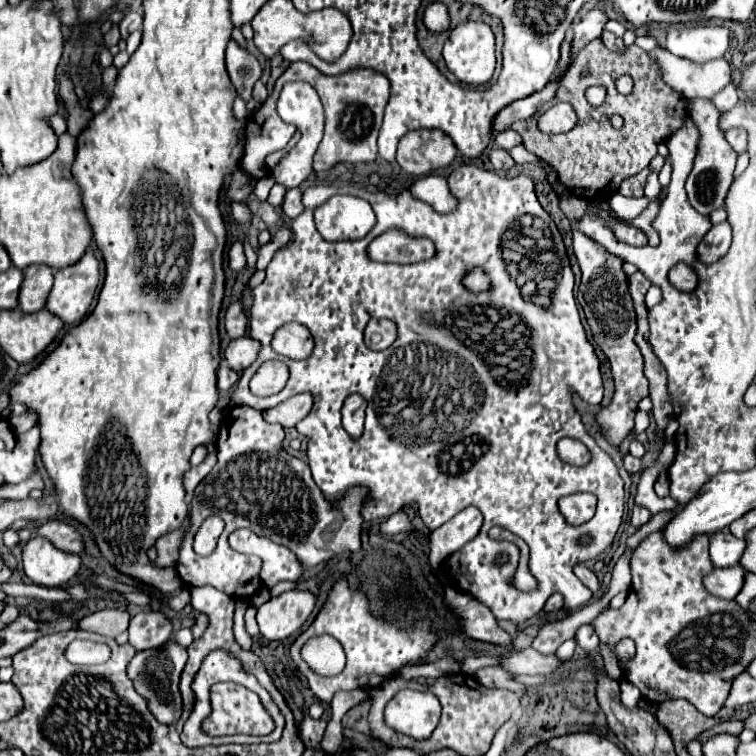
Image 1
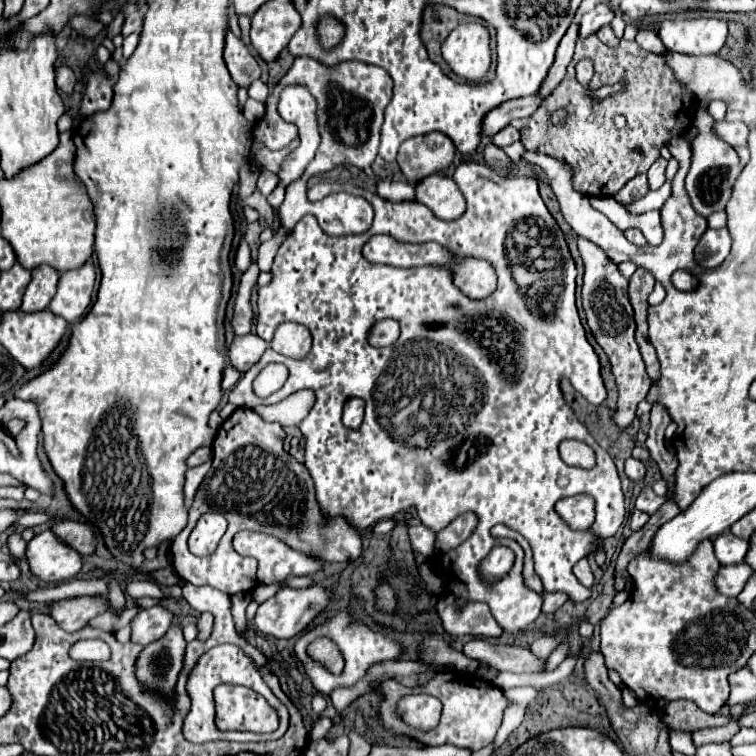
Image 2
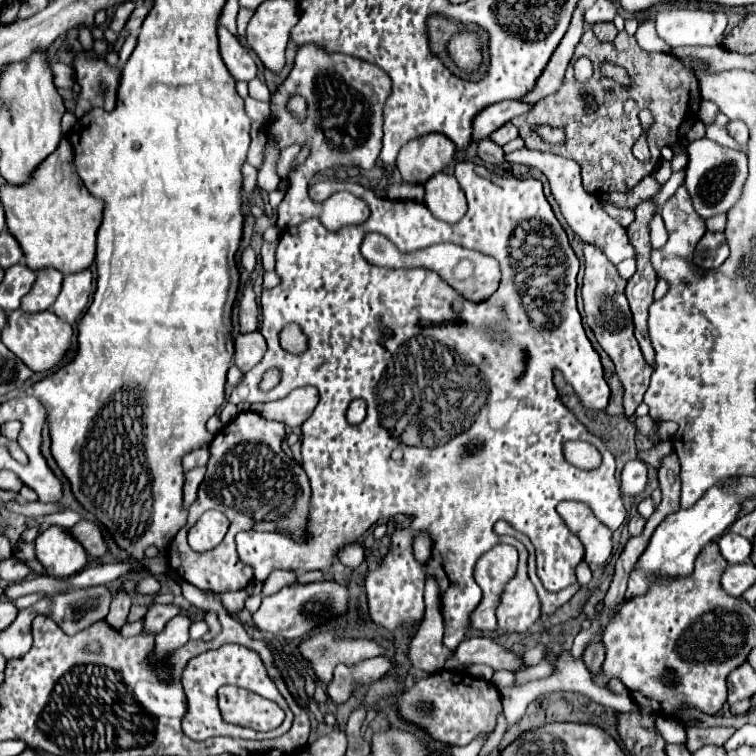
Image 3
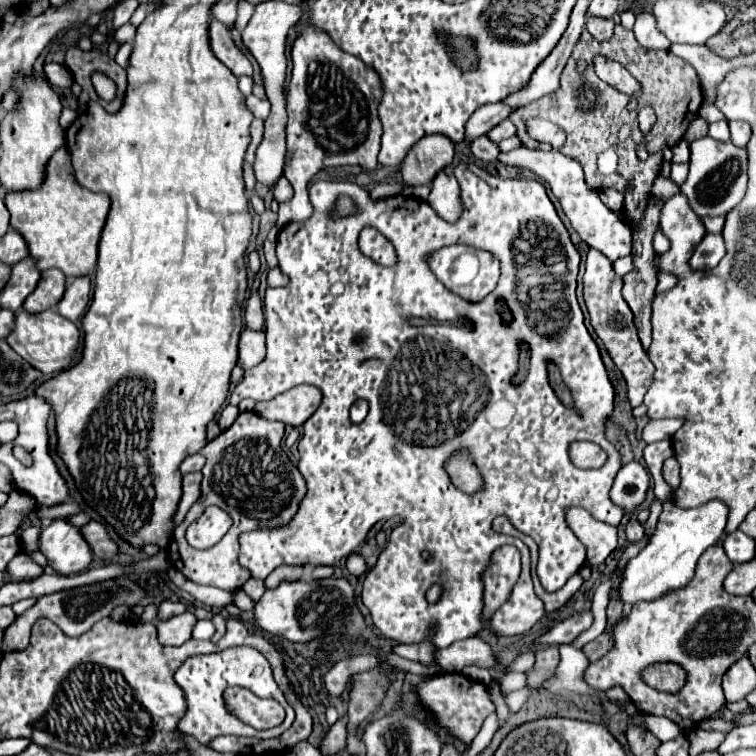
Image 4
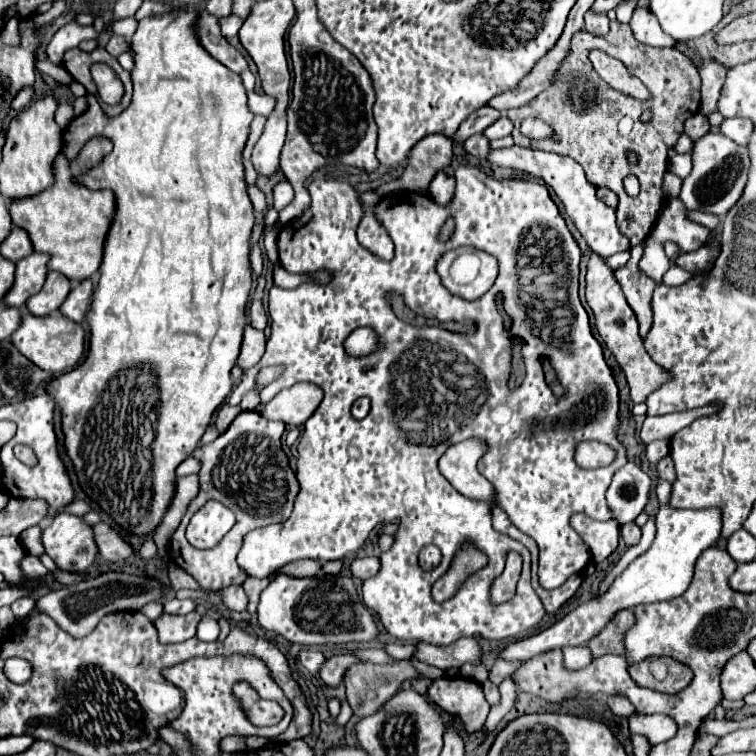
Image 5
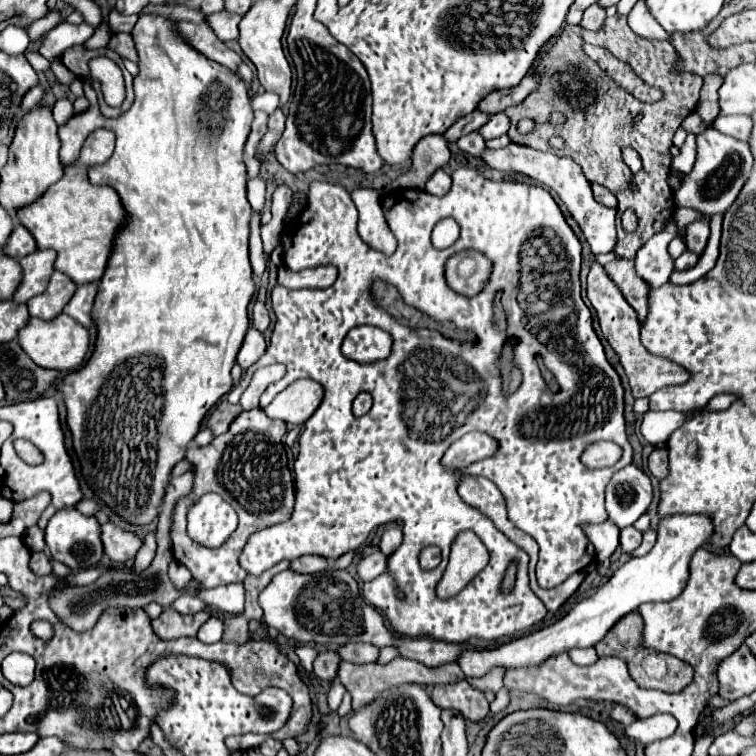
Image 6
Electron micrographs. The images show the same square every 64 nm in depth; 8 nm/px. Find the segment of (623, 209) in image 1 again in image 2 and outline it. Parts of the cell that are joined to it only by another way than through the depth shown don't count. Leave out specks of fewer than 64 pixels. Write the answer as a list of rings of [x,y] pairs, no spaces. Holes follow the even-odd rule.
[[[666,180],[664,186],[648,192],[642,200],[632,202],[632,204],[624,204],[624,206],[628,212],[634,212],[634,214],[642,214],[648,210],[660,210],[664,206],[664,202],[670,198],[670,194],[672,194],[672,180]]]

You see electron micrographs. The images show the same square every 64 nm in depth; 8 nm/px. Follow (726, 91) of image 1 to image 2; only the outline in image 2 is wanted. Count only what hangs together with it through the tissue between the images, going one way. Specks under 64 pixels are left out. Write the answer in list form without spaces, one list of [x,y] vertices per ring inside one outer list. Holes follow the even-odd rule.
[[[720,100],[709,102],[708,111],[715,120],[724,120],[726,116],[726,103]]]

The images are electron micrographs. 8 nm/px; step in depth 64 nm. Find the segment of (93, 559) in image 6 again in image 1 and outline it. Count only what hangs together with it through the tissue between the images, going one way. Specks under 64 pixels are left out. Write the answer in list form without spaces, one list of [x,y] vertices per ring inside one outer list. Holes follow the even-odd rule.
[[[34,536],[22,548],[26,576],[40,586],[62,586],[80,570],[80,556],[56,548],[48,538]]]

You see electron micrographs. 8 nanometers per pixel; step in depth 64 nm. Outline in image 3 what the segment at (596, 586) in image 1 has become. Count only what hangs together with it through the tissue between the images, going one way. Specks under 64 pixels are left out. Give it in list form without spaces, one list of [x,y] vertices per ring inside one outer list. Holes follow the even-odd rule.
[[[582,560],[575,570],[577,581],[581,586],[587,585],[592,579],[592,572],[589,565]]]

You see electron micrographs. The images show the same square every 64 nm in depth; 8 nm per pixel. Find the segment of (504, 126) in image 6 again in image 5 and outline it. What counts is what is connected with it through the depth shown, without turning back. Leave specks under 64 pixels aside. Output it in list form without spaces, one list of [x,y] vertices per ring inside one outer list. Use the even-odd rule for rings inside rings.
[[[502,114],[494,124],[490,124],[482,134],[488,138],[488,140],[496,140],[496,138],[504,138],[512,132],[512,122],[506,118],[506,114]]]

